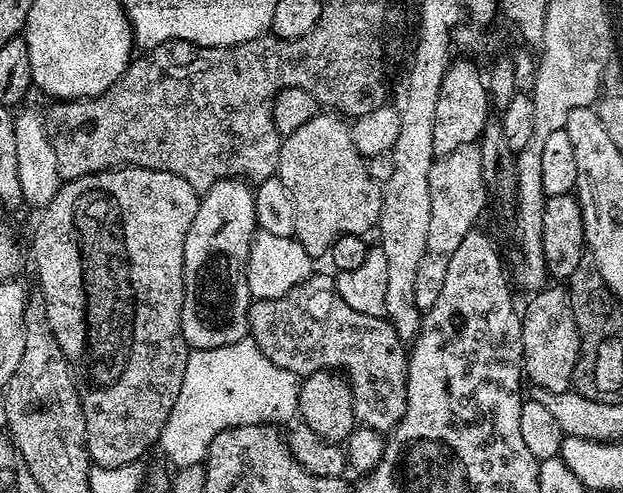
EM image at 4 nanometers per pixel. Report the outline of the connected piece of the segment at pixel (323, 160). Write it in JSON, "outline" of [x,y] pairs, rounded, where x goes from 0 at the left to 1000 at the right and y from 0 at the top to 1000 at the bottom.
{"outline":[[[512,229],[453,280],[443,361],[461,375],[474,408],[474,481],[496,517],[520,519],[546,477],[584,479],[604,462],[612,398],[586,339],[587,325],[567,292],[562,252],[546,231]]]}

